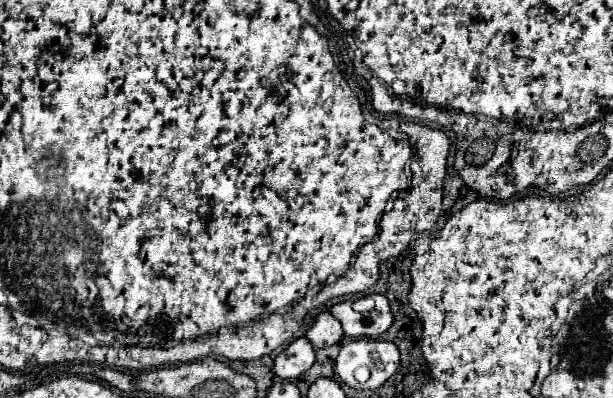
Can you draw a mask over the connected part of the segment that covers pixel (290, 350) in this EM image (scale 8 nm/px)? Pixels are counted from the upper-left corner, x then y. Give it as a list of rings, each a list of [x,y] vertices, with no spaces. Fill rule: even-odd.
[[[298,337],[274,359],[274,373],[280,379],[296,379],[304,371],[308,371],[312,363],[314,347],[306,337]]]

